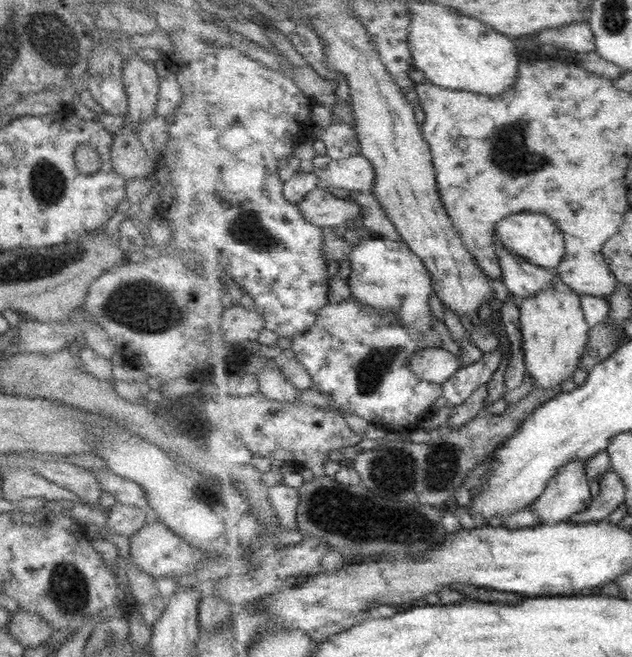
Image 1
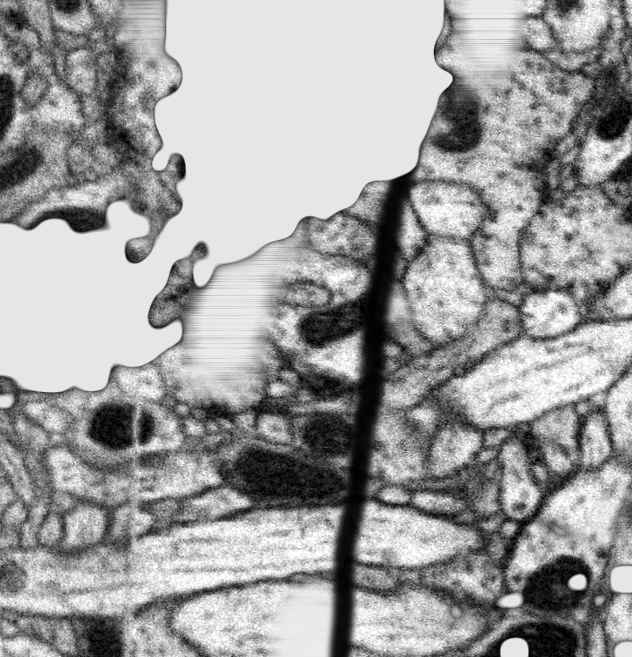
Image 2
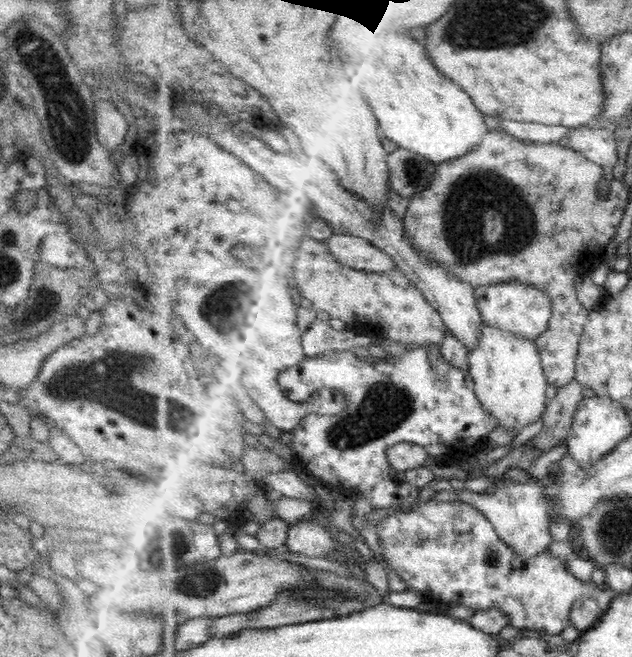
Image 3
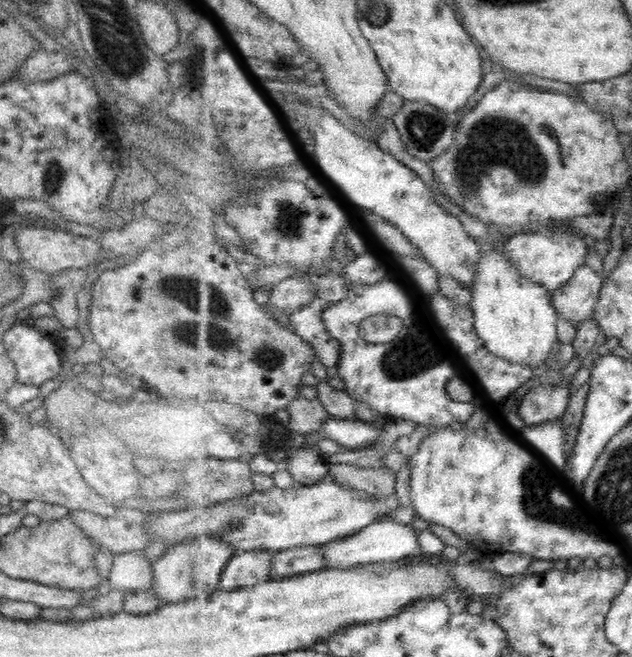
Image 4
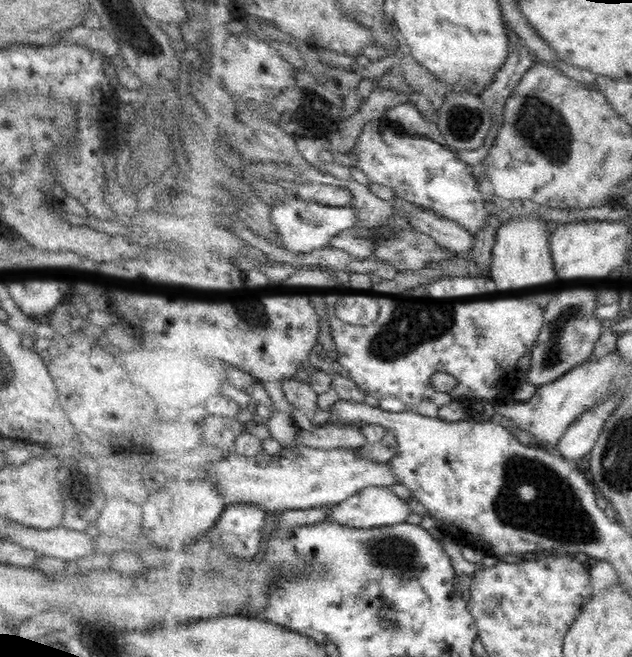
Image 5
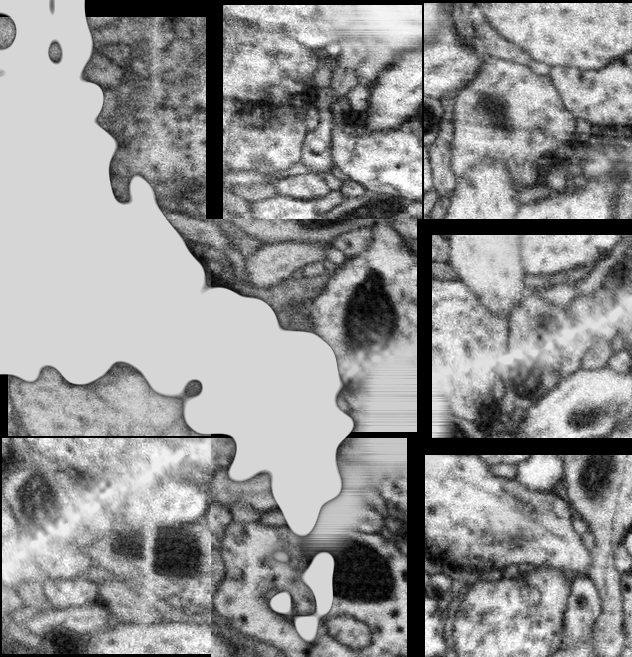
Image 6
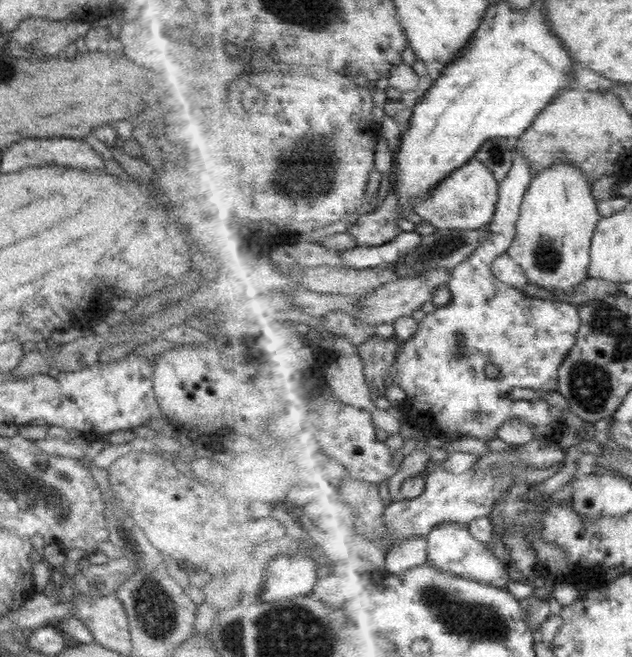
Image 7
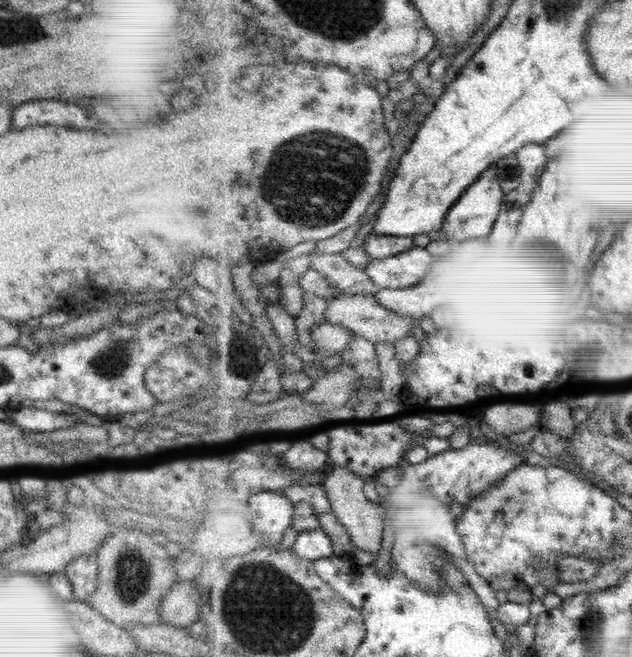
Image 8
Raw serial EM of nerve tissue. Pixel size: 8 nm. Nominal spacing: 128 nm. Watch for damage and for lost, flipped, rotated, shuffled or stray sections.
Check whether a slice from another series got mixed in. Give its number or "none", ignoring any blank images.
none

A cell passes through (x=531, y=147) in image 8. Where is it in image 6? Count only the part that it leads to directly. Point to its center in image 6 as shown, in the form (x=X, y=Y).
(x=389, y=320)

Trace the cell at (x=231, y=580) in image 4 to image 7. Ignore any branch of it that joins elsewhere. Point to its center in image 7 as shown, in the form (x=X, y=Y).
(x=336, y=591)

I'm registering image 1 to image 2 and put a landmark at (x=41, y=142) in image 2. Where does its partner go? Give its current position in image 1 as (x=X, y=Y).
(x=97, y=218)

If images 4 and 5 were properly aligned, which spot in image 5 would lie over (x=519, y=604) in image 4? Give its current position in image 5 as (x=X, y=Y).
(x=486, y=594)

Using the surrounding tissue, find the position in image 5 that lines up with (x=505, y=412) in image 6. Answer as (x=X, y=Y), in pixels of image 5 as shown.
(x=529, y=385)

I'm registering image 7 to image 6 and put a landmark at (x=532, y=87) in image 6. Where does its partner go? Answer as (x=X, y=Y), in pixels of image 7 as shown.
(x=589, y=108)

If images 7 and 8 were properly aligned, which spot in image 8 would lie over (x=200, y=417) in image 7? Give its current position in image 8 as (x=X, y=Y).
(x=185, y=411)

